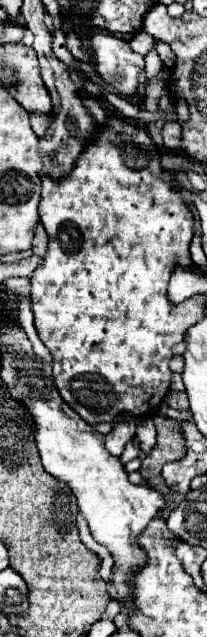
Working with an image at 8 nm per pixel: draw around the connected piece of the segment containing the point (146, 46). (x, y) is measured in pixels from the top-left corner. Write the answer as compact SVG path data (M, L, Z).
M137 31L135 35L129 37L131 49L133 49L135 53L141 53L141 55L145 55L145 53L153 47L153 43L155 43L155 39L153 39L149 33L145 33L145 31Z

